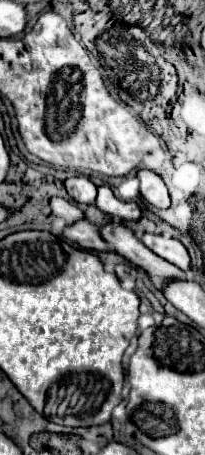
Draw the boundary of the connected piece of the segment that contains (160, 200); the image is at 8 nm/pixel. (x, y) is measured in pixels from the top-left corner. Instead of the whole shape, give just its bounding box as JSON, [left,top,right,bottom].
[137,170,169,208]

